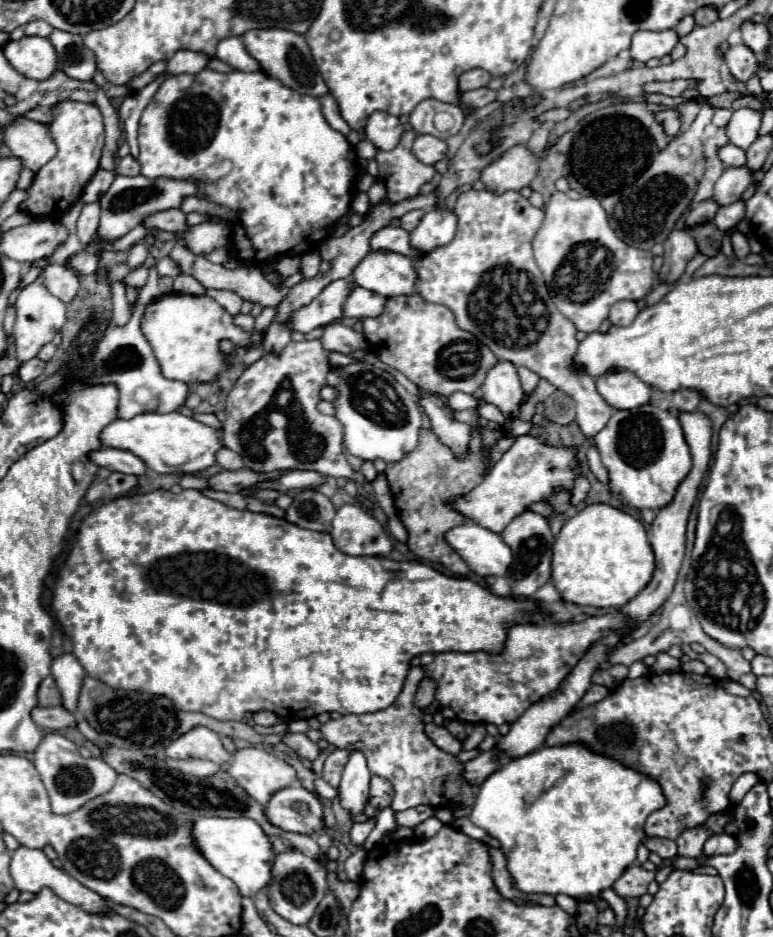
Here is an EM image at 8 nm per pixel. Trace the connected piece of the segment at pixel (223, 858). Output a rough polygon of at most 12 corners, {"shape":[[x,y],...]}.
{"shape":[[251,818],[191,820],[193,846],[243,896],[271,880]]}

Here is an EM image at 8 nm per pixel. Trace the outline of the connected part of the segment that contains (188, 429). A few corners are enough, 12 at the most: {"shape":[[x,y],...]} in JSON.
{"shape":[[177,410],[119,418],[109,448],[153,472],[195,474],[217,462],[217,428]]}

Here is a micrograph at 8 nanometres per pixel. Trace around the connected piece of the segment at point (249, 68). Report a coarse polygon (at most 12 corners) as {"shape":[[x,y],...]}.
{"shape":[[239,36],[221,40],[215,56],[241,72],[261,70]]}

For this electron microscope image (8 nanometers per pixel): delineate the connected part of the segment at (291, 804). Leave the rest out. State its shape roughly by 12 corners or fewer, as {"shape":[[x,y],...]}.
{"shape":[[303,786],[279,790],[267,820],[287,832],[325,832],[323,804]]}

